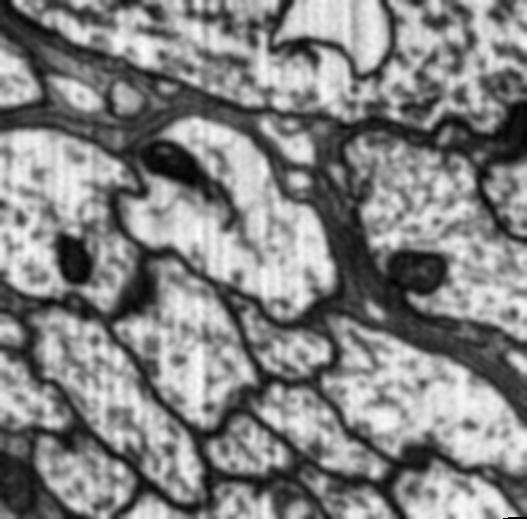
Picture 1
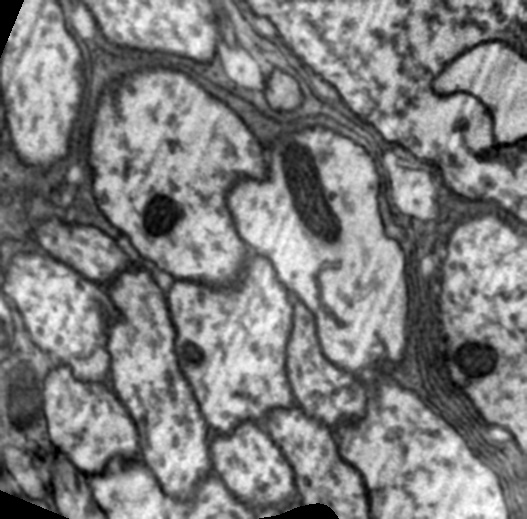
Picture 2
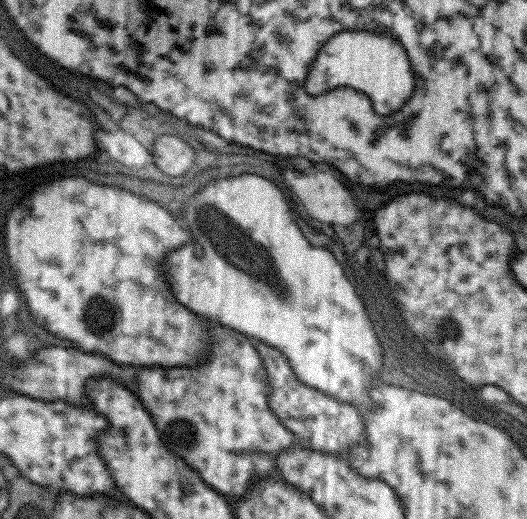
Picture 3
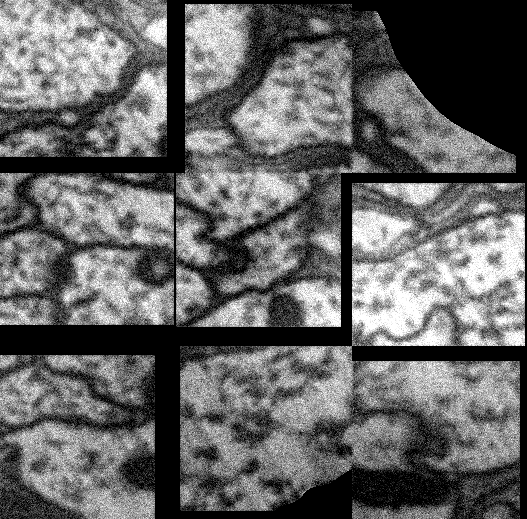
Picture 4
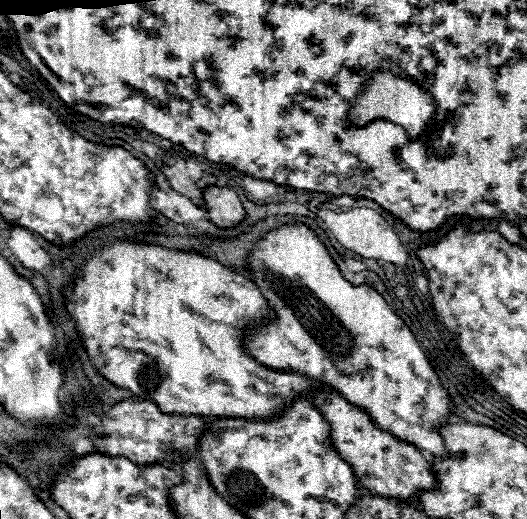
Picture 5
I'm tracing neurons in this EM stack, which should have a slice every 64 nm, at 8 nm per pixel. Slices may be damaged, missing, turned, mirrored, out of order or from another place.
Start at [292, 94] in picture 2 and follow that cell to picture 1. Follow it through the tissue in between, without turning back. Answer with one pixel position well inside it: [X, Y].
[127, 102]

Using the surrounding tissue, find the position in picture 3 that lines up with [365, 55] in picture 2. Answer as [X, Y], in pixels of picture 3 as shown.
[228, 86]

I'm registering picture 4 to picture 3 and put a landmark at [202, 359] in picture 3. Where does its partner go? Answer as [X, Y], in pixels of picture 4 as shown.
[362, 378]

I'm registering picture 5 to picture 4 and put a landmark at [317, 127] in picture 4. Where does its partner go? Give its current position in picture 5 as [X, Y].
[69, 150]

